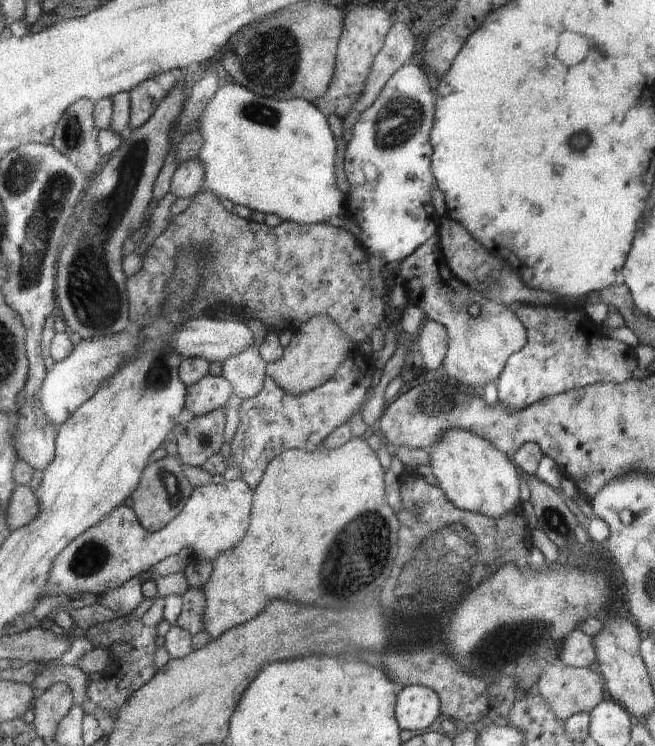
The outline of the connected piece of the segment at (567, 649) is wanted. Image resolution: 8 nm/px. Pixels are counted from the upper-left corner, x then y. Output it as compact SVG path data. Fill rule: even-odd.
M582 630L574 632L562 642L559 659L568 666L591 668L595 667L596 650L594 650L594 638L584 634Z

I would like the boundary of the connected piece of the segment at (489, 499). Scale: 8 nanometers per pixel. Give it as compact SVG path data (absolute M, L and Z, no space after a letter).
M446 430L429 450L437 485L462 510L502 518L520 504L520 472L494 443L468 430Z

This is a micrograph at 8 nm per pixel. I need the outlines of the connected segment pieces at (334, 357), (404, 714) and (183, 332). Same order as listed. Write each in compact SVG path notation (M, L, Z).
M318 314L308 324L302 325L300 330L293 332L290 343L283 348L282 358L268 363L266 371L288 394L298 396L310 393L335 376L344 358L349 355L350 346L354 346L352 340L340 330L339 323L326 314Z
M408 685L400 689L399 704L396 714L402 730L426 730L438 718L438 695L431 687L424 685Z
M197 315L196 318L191 318L180 326L178 334L174 336L174 348L183 359L204 358L210 362L222 363L252 344L252 331L246 325L236 320L220 320L216 316L208 315Z

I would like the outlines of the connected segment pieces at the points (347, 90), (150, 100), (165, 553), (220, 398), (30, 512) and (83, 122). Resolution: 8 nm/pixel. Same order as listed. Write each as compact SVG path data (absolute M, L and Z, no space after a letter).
M370 4L348 6L344 19L343 40L339 44L335 77L332 78L330 88L323 94L323 97L312 100L312 103L319 107L324 114L336 114L341 119L345 119L351 114L351 110L359 102L363 90L367 88L372 65L375 57L382 52L388 30L390 30L390 20L384 9L377 9Z
M191 68L174 70L166 74L151 78L132 92L132 114L130 129L138 130L155 117L156 110L180 86L193 76Z
M242 478L195 488L194 496L188 501L184 512L158 532L149 531L134 508L120 506L98 526L72 542L72 546L68 546L60 558L56 558L44 597L78 592L92 592L99 597L107 595L143 572L152 571L166 558L182 554L182 550L188 548L194 550L193 559L213 563L222 553L238 546L246 536L252 501L253 490Z
M208 375L204 380L189 387L187 408L196 417L207 415L212 410L224 408L233 395L232 384L222 375Z
M19 485L12 499L8 522L13 531L23 529L41 514L39 495L28 485Z
M79 100L64 114L53 142L58 150L68 155L91 179L96 176L94 170L100 168L104 156L98 142L99 130L95 114L96 103L93 100Z

